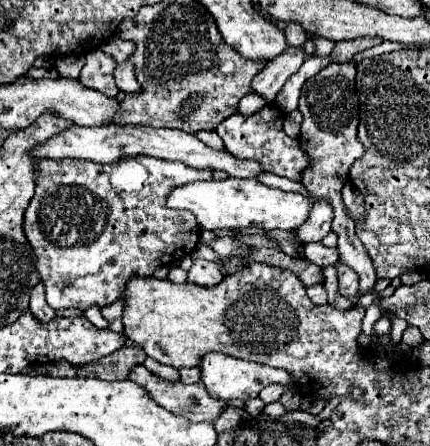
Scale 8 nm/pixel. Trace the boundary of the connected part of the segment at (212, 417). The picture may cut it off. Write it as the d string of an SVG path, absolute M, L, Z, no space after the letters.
M136 365L136 369L132 369L130 381L142 385L160 407L172 411L174 415L184 415L190 421L216 421L228 407L226 401L210 397L202 381L194 385L186 385L182 381L162 381L144 365Z

